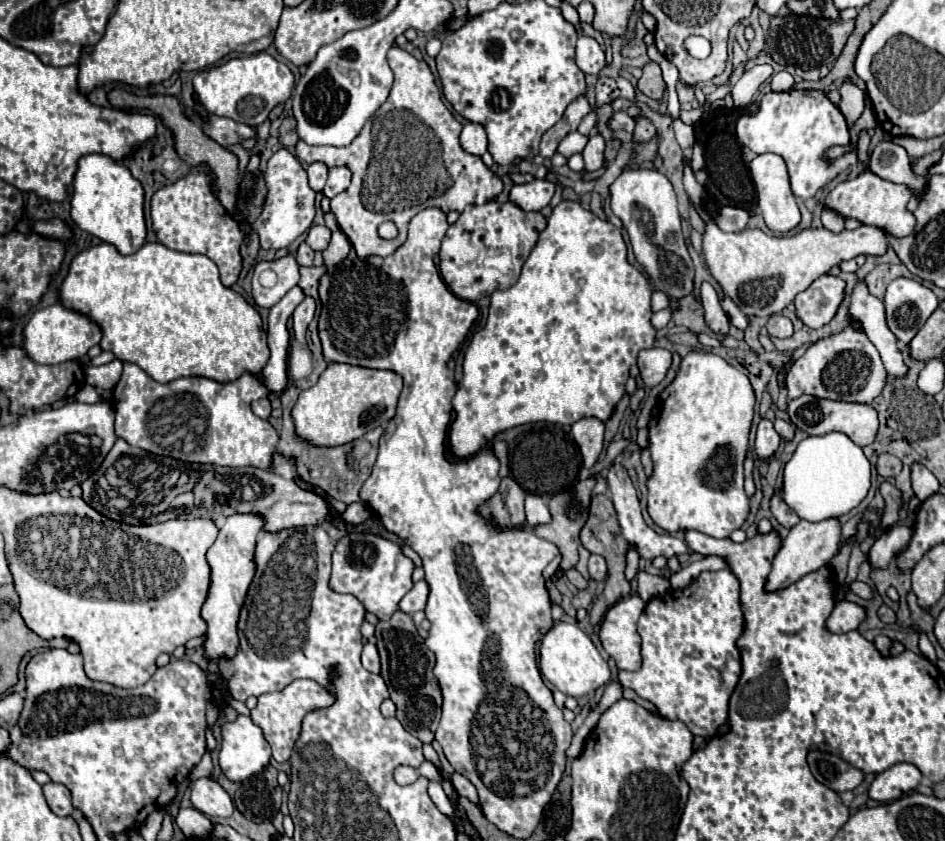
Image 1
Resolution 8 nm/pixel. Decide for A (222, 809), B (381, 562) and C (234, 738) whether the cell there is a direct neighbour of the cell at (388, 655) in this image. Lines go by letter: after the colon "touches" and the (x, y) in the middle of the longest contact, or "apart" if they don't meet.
A: apart
B: touches (389, 618)
C: apart

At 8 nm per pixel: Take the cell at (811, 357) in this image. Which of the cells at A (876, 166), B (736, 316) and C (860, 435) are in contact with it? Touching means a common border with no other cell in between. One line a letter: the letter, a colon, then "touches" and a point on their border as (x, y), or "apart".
A: apart
B: apart
C: touches (830, 399)

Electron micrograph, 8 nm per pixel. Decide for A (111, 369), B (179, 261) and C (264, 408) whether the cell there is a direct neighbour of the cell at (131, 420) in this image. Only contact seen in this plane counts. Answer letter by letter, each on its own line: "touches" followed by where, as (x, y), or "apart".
A: touches (119, 378)
B: touches (189, 376)
C: touches (254, 412)

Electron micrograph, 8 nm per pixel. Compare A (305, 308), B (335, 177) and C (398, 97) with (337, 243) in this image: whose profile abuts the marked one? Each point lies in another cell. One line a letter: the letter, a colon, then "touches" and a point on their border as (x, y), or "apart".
A: apart
B: apart
C: touches (346, 237)

